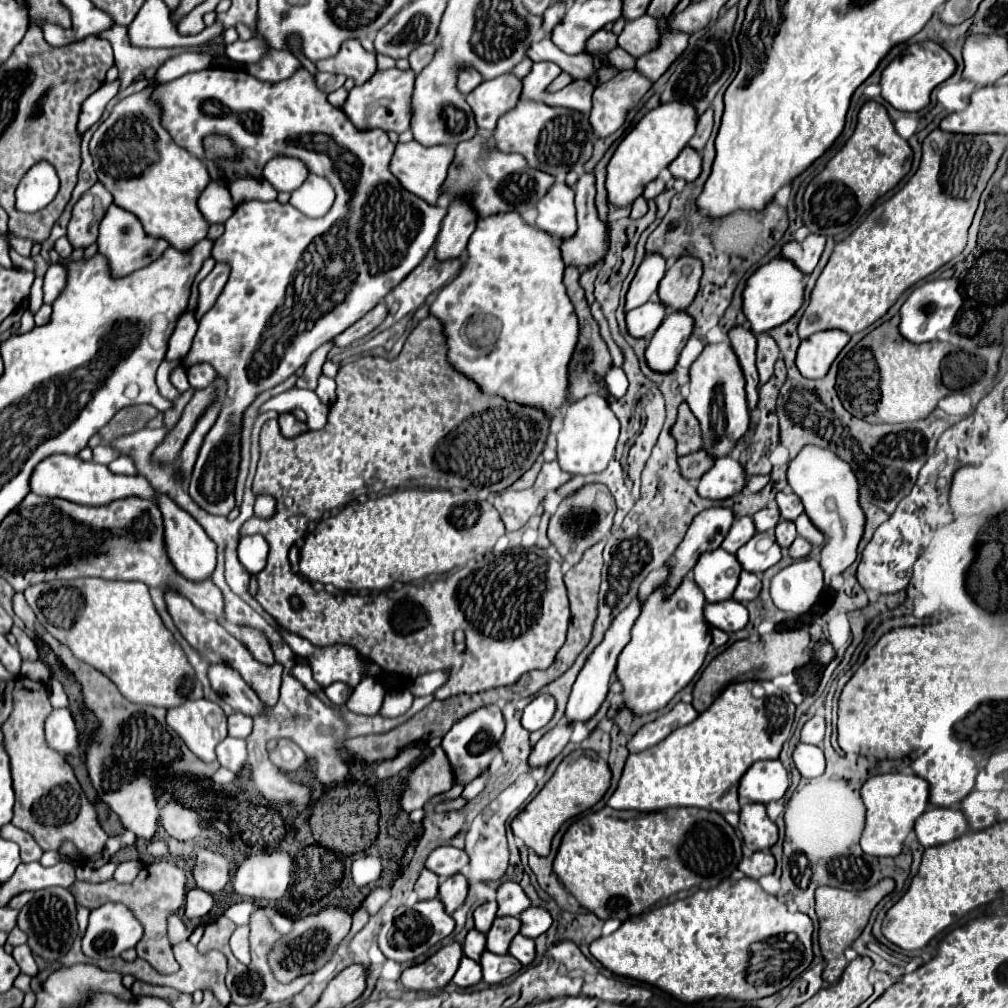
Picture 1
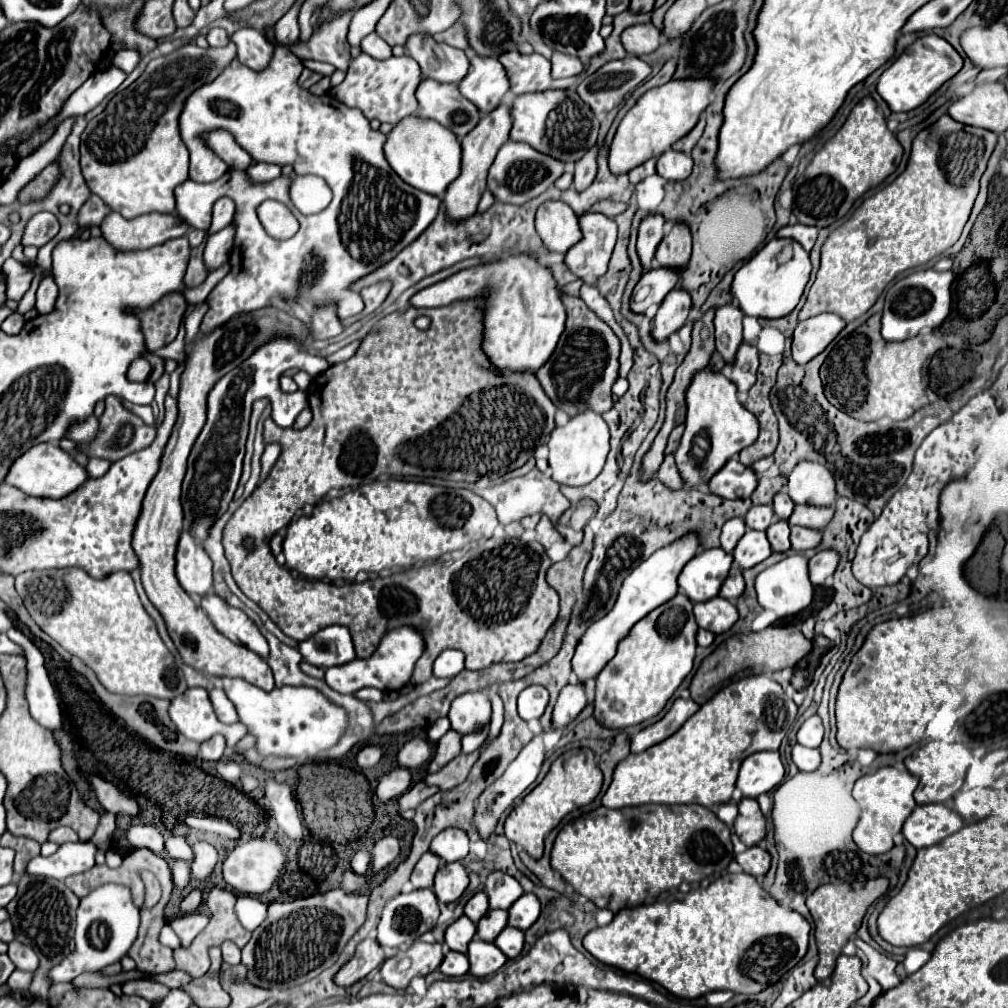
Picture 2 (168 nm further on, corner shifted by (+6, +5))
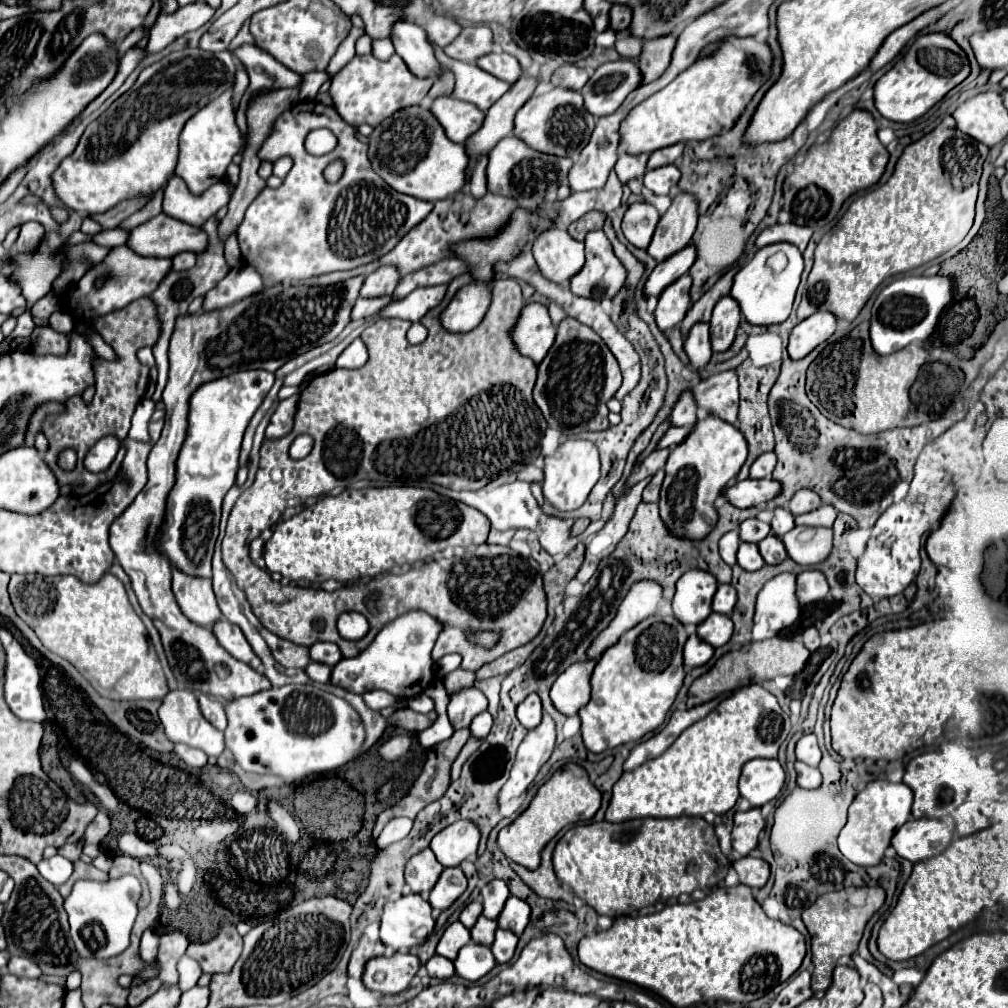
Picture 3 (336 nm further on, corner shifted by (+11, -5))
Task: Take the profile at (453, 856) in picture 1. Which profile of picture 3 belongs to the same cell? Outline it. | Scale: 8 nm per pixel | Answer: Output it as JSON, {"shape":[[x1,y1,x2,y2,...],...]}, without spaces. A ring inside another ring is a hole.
{"shape":[[457,820,431,840,431,850,445,868,459,866,465,858,477,854,479,838,481,830,473,820]]}

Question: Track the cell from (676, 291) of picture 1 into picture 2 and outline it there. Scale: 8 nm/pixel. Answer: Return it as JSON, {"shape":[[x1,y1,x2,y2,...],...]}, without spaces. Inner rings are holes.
{"shape":[[676,224,670,228,670,232,664,236,662,244,656,252,656,264,662,268,672,270,684,270,692,256,692,240,690,232,682,228,682,224]]}

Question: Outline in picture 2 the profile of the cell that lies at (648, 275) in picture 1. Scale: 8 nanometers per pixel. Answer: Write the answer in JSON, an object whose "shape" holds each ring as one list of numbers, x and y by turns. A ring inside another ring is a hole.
{"shape":[[652,214,642,220,638,230,638,256,642,262,642,274,650,272,654,268,654,256,658,250,658,244,662,242,666,232,666,222,660,214]]}

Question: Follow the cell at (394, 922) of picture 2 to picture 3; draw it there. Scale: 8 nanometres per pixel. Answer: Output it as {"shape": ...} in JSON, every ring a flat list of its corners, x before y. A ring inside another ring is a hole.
{"shape":[[407,894,385,904,381,916,381,942,393,950,419,946,431,934,433,926,431,904,419,894]]}

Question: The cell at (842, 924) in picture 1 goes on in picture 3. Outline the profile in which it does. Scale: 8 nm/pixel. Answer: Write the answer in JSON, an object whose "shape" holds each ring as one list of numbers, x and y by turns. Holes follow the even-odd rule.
{"shape":[[865,886,863,900,859,900,859,898,861,898,861,890,857,890,857,888,827,892,827,894,819,896,815,900,815,904,803,912,803,922,811,934,811,952,813,952,813,964,815,964,813,978,811,978,813,992,825,992,831,986,831,976,833,976,833,970,837,966,837,960,843,954,857,952,859,940,863,936,867,922,885,902,885,890,879,886,877,888]]}

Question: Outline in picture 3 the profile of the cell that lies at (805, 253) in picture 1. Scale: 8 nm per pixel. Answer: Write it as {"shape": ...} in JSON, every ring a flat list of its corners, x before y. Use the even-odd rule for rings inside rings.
{"shape":[[789,222,789,224,775,224,775,226,765,228,757,236,755,246,763,248,763,246,769,246,769,244,775,244,775,242,789,242,789,244,795,244,803,252,807,242,809,242,809,238,811,238,811,234,813,234,813,230,809,226,797,226,793,222]]}

